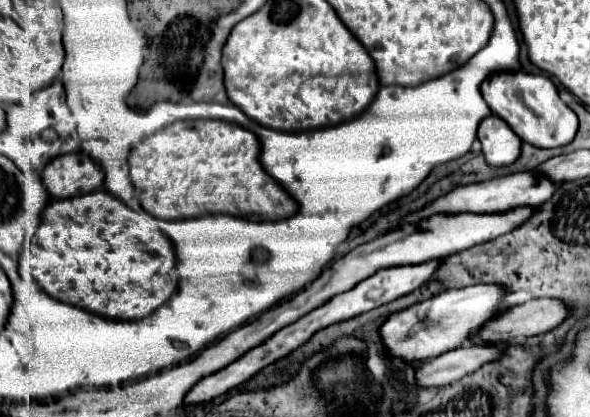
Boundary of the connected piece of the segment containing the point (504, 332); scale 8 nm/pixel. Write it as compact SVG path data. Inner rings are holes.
M535 298L513 306L485 324L475 338L491 342L517 342L529 336L545 334L569 316L569 306L555 298Z

